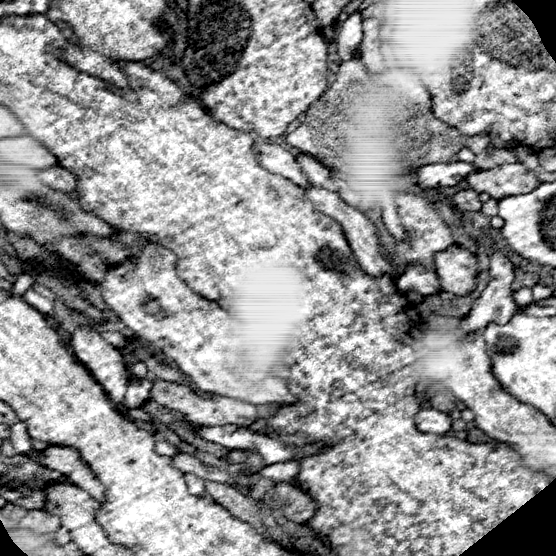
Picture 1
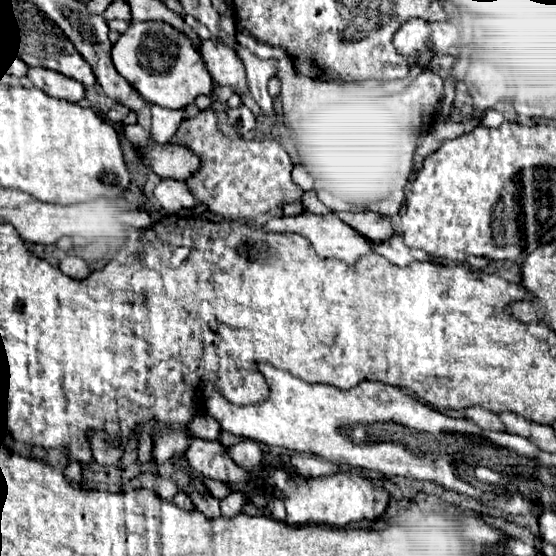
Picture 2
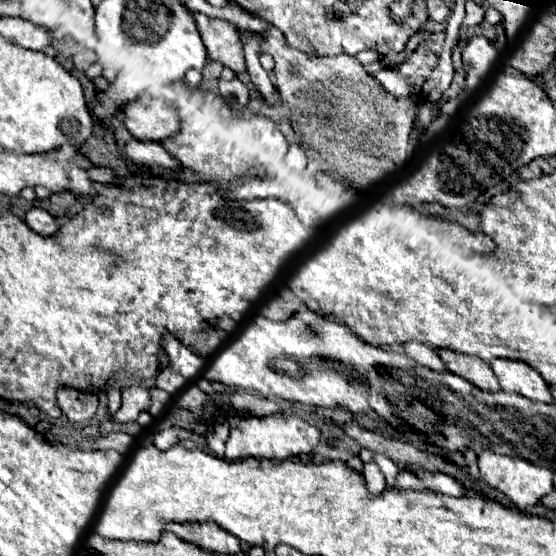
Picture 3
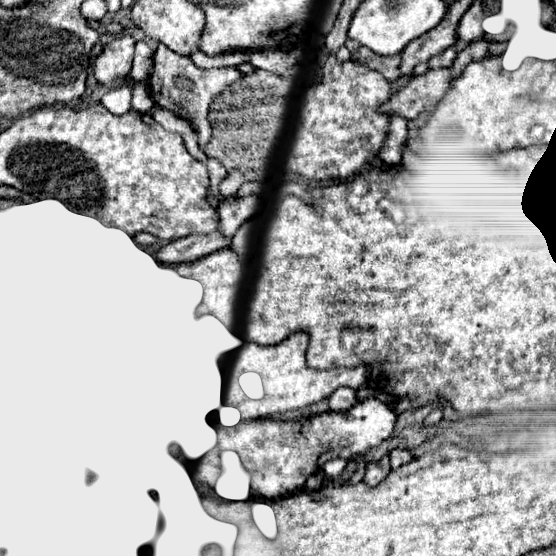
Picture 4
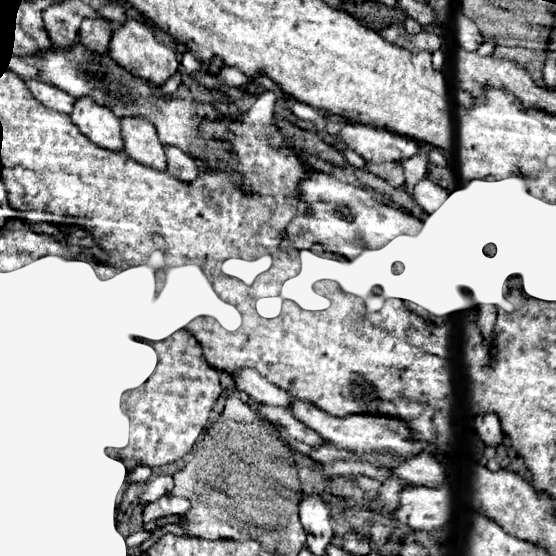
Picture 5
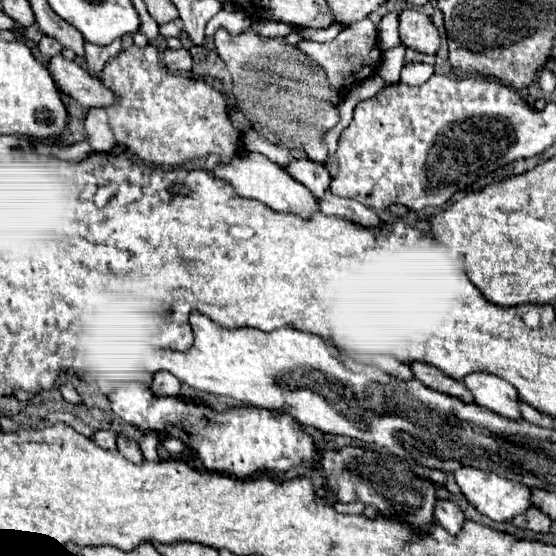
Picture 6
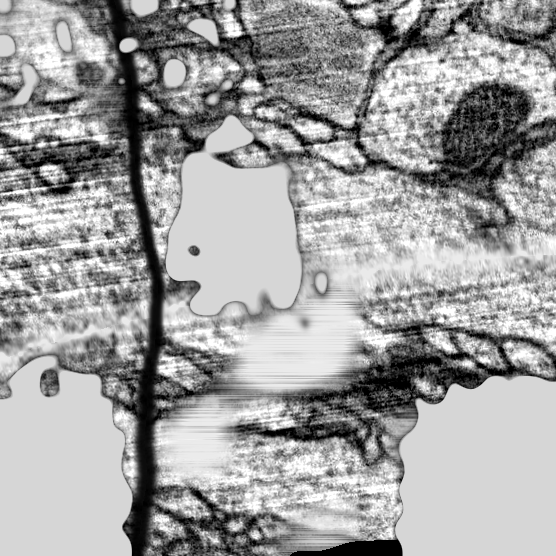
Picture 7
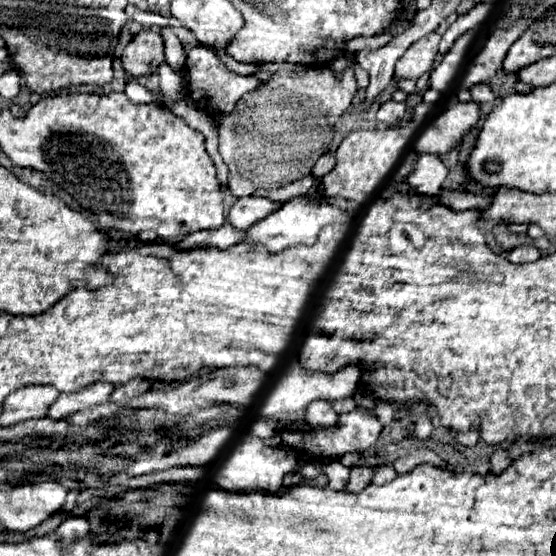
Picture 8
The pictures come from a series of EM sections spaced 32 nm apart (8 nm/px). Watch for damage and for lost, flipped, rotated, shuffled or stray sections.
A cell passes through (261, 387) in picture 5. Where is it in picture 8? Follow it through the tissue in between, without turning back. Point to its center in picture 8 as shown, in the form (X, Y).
(223, 238)

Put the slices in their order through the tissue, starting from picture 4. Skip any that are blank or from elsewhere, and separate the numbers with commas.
4, 6, 8, 2, 3, 7, 1, 5

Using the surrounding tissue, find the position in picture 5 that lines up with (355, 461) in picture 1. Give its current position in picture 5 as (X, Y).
(511, 344)

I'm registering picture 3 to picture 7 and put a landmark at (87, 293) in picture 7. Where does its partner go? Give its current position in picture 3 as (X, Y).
(80, 350)

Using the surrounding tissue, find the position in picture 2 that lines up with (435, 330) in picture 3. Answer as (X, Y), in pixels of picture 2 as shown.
(501, 396)

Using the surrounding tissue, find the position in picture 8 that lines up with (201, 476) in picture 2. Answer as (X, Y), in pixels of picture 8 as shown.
(369, 446)

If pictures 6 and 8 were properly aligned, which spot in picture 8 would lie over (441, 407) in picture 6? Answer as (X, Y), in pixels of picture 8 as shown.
(82, 425)

